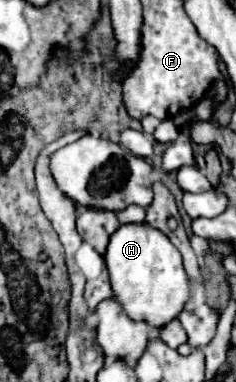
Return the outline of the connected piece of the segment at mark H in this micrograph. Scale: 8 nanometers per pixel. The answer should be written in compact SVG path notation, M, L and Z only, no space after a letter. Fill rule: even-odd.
M125 223L111 237L105 253L115 299L131 319L143 319L157 329L175 319L189 299L189 279L183 269L179 249L165 233L143 223Z

